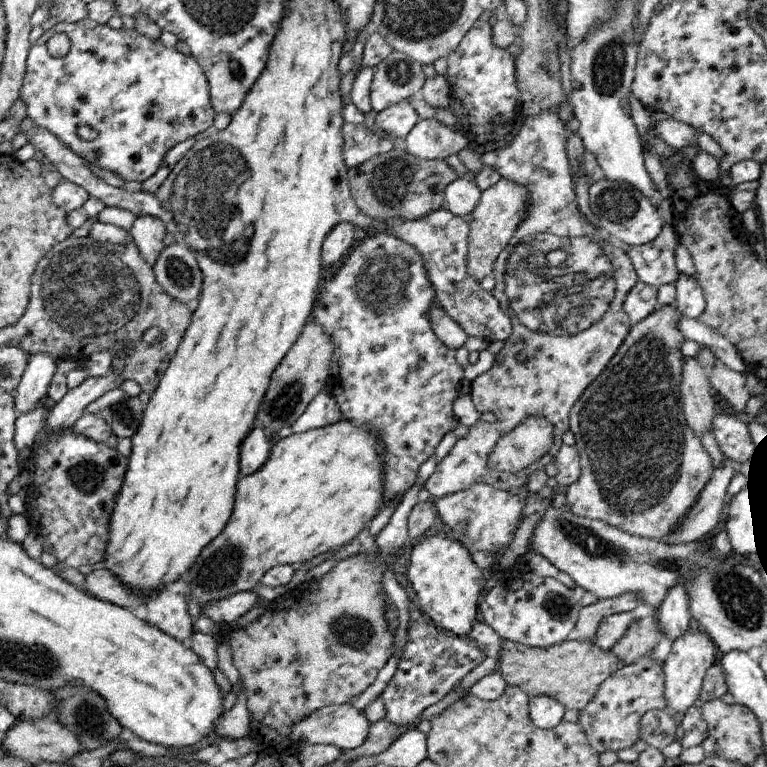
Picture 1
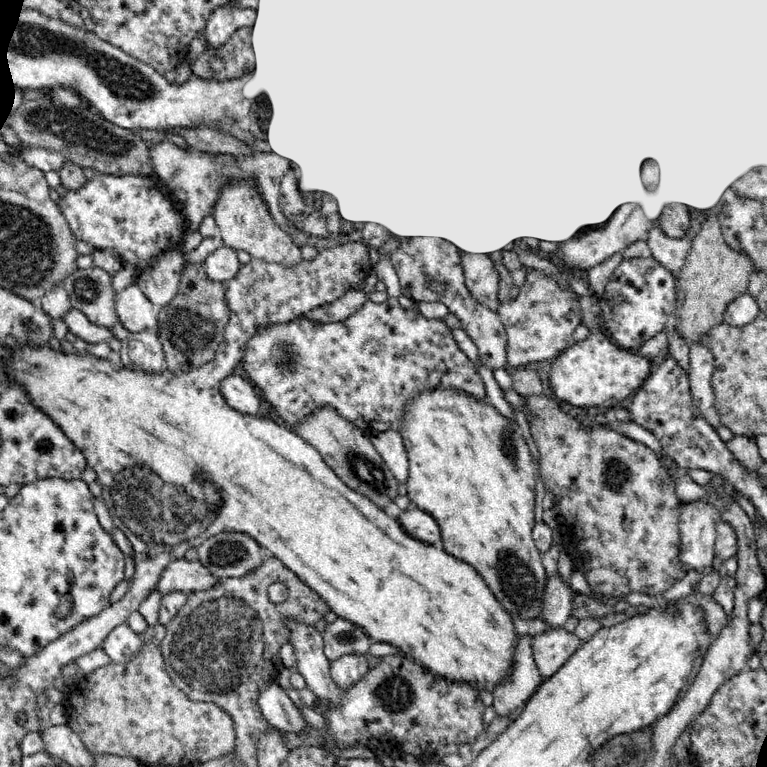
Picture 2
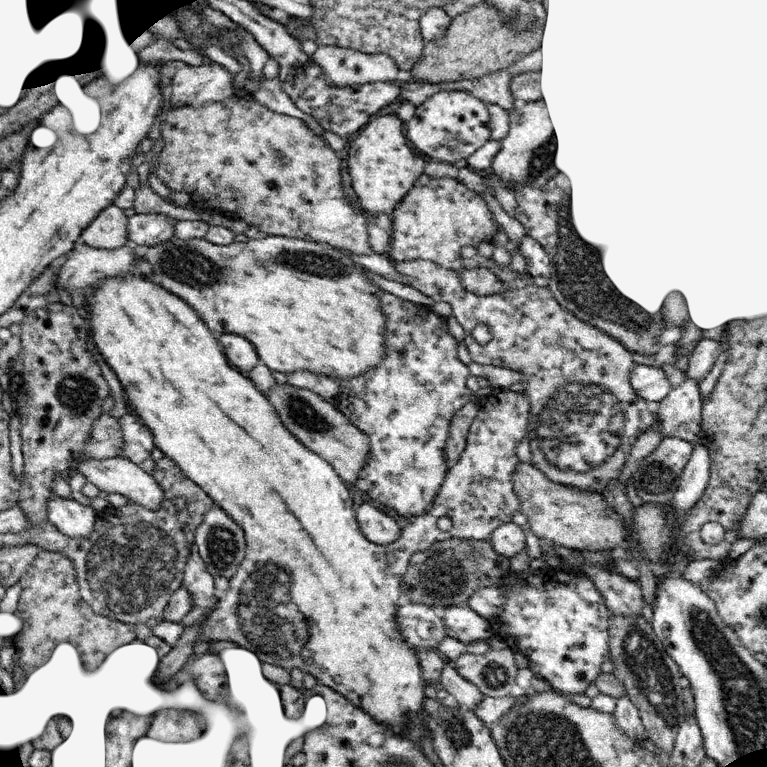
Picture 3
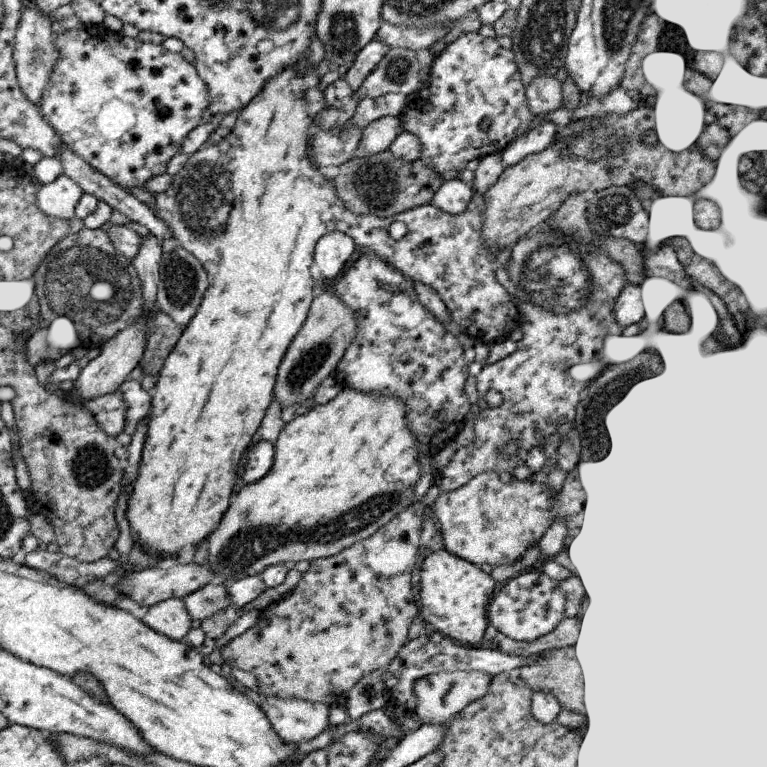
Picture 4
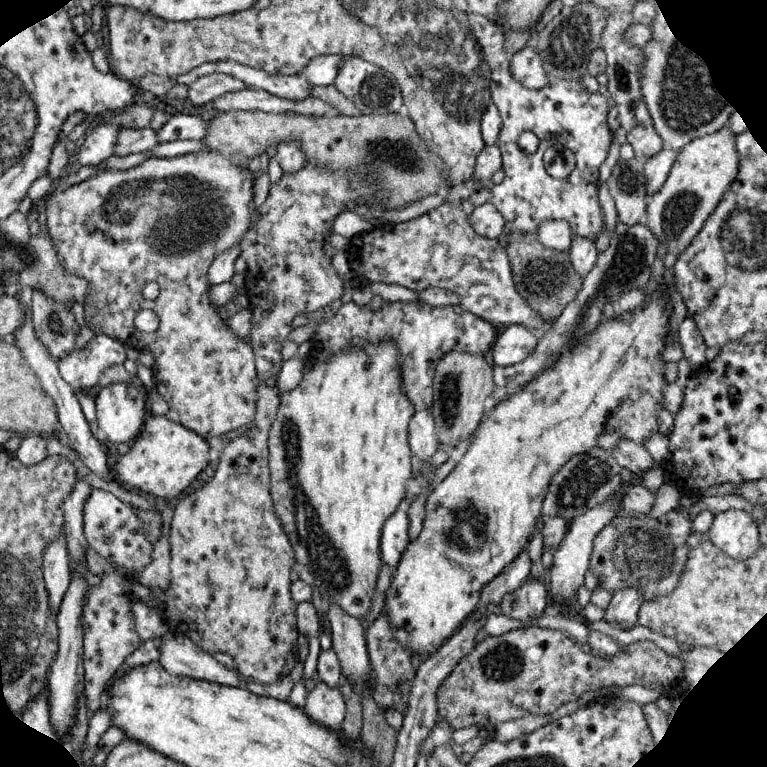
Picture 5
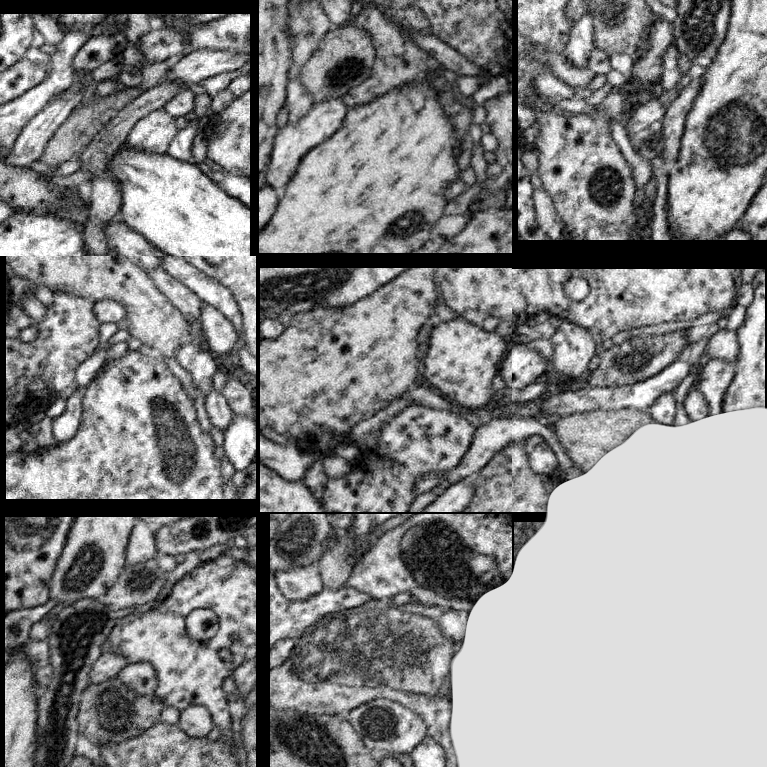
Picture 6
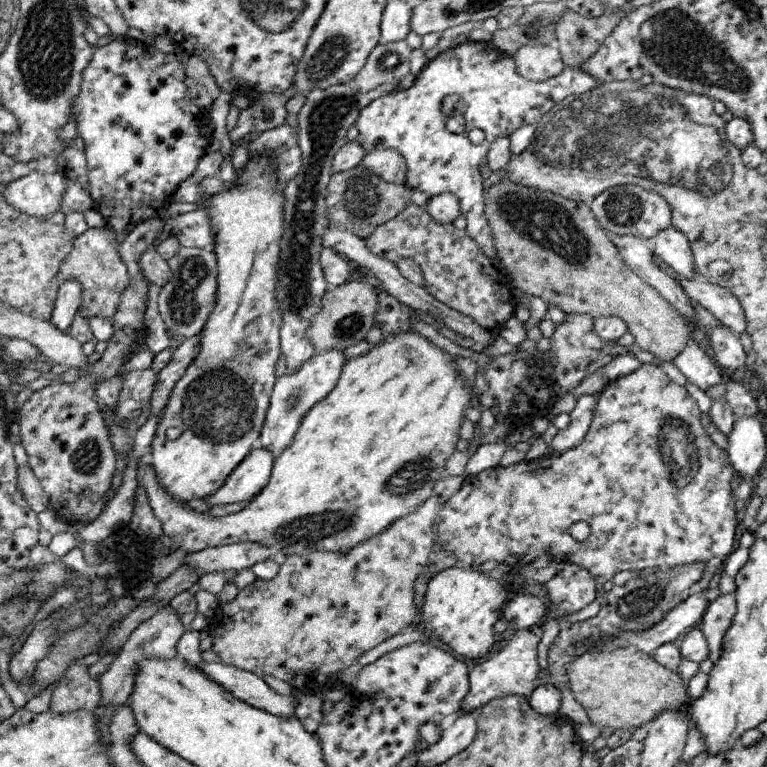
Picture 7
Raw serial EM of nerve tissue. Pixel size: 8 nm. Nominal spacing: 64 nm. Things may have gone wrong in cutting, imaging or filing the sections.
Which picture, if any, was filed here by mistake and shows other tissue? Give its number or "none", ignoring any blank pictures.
none

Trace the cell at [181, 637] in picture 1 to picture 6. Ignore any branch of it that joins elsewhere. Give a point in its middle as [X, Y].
[153, 133]

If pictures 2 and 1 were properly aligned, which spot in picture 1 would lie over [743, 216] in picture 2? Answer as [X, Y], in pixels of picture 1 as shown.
[637, 689]

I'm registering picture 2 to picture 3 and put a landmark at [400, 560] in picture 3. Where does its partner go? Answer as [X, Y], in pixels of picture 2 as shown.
[206, 377]

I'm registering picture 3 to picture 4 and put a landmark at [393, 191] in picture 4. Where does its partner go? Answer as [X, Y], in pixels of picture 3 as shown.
[452, 563]

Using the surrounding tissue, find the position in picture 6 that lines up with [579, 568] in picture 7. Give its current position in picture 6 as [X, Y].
[577, 325]

